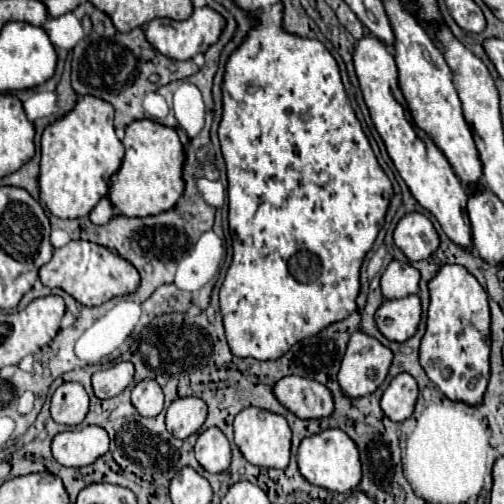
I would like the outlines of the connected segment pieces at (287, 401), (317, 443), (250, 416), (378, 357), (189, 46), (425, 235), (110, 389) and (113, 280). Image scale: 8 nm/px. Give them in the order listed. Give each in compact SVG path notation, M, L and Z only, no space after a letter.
M286 376L276 382L274 394L282 406L302 420L328 418L334 408L332 392L324 384L300 376Z
M330 428L330 430L324 430L320 434L304 438L300 448L298 448L298 468L300 468L300 474L310 484L328 488L332 492L350 492L362 480L360 452L356 448L354 440L338 428Z
M244 408L236 418L234 418L234 442L240 448L242 456L262 468L276 468L282 470L290 462L290 426L286 418L272 414L262 408Z
M360 330L354 332L338 372L338 382L344 394L350 398L372 394L384 382L392 356L392 350L382 346L376 338Z
M204 6L204 8L196 8L194 14L188 20L182 20L182 22L168 20L168 18L166 18L166 22L162 18L152 20L146 26L146 38L164 56L174 58L174 60L190 60L198 52L206 52L212 44L216 44L224 28L226 28L226 18L222 14L218 14L216 10Z
M418 212L406 214L398 222L394 230L394 242L408 256L408 260L426 260L440 246L434 224Z
M120 362L114 364L112 368L96 372L92 376L92 388L100 400L106 400L118 396L132 382L132 378L134 378L132 362Z
M72 240L70 244L54 250L52 260L40 268L40 280L48 288L62 288L84 306L100 306L110 298L132 294L140 286L140 274L132 264L128 264L128 260L86 240Z

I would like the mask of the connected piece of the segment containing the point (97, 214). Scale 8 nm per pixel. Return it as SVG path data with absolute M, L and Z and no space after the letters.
M104 198L98 202L98 206L90 212L90 220L94 224L108 224L108 220L114 218L114 206L110 202L110 198Z

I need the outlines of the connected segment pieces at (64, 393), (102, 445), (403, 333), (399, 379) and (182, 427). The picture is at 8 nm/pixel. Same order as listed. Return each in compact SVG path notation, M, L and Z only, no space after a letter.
M78 382L62 384L50 400L52 420L64 426L78 426L88 414L88 394Z
M86 426L82 430L66 430L54 436L52 454L62 466L88 466L108 452L108 432L102 426Z
M416 294L398 300L386 300L376 312L378 330L396 342L406 342L418 330L422 320L422 302Z
M406 372L398 374L390 382L390 386L386 388L386 392L382 396L382 410L390 420L402 422L412 416L414 406L416 406L416 398L418 398L416 380Z
M200 398L174 400L166 412L166 428L176 438L196 434L206 420L206 404Z

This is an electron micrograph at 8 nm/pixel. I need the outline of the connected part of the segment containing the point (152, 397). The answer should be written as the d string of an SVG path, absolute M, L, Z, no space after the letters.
M142 380L132 388L132 404L134 408L146 416L158 416L164 408L164 394L162 388L156 384L156 380Z

